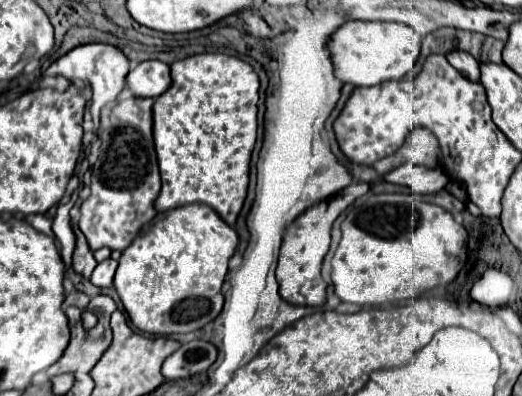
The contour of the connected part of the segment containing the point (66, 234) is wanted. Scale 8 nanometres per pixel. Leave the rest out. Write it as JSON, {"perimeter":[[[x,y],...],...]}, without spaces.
{"perimeter":[[[76,193],[68,203],[58,205],[56,217],[52,221],[52,231],[56,235],[56,241],[60,243],[60,257],[66,267],[72,265],[72,251],[74,251],[74,233],[70,227],[70,209],[74,207],[74,201],[76,201]]]}

